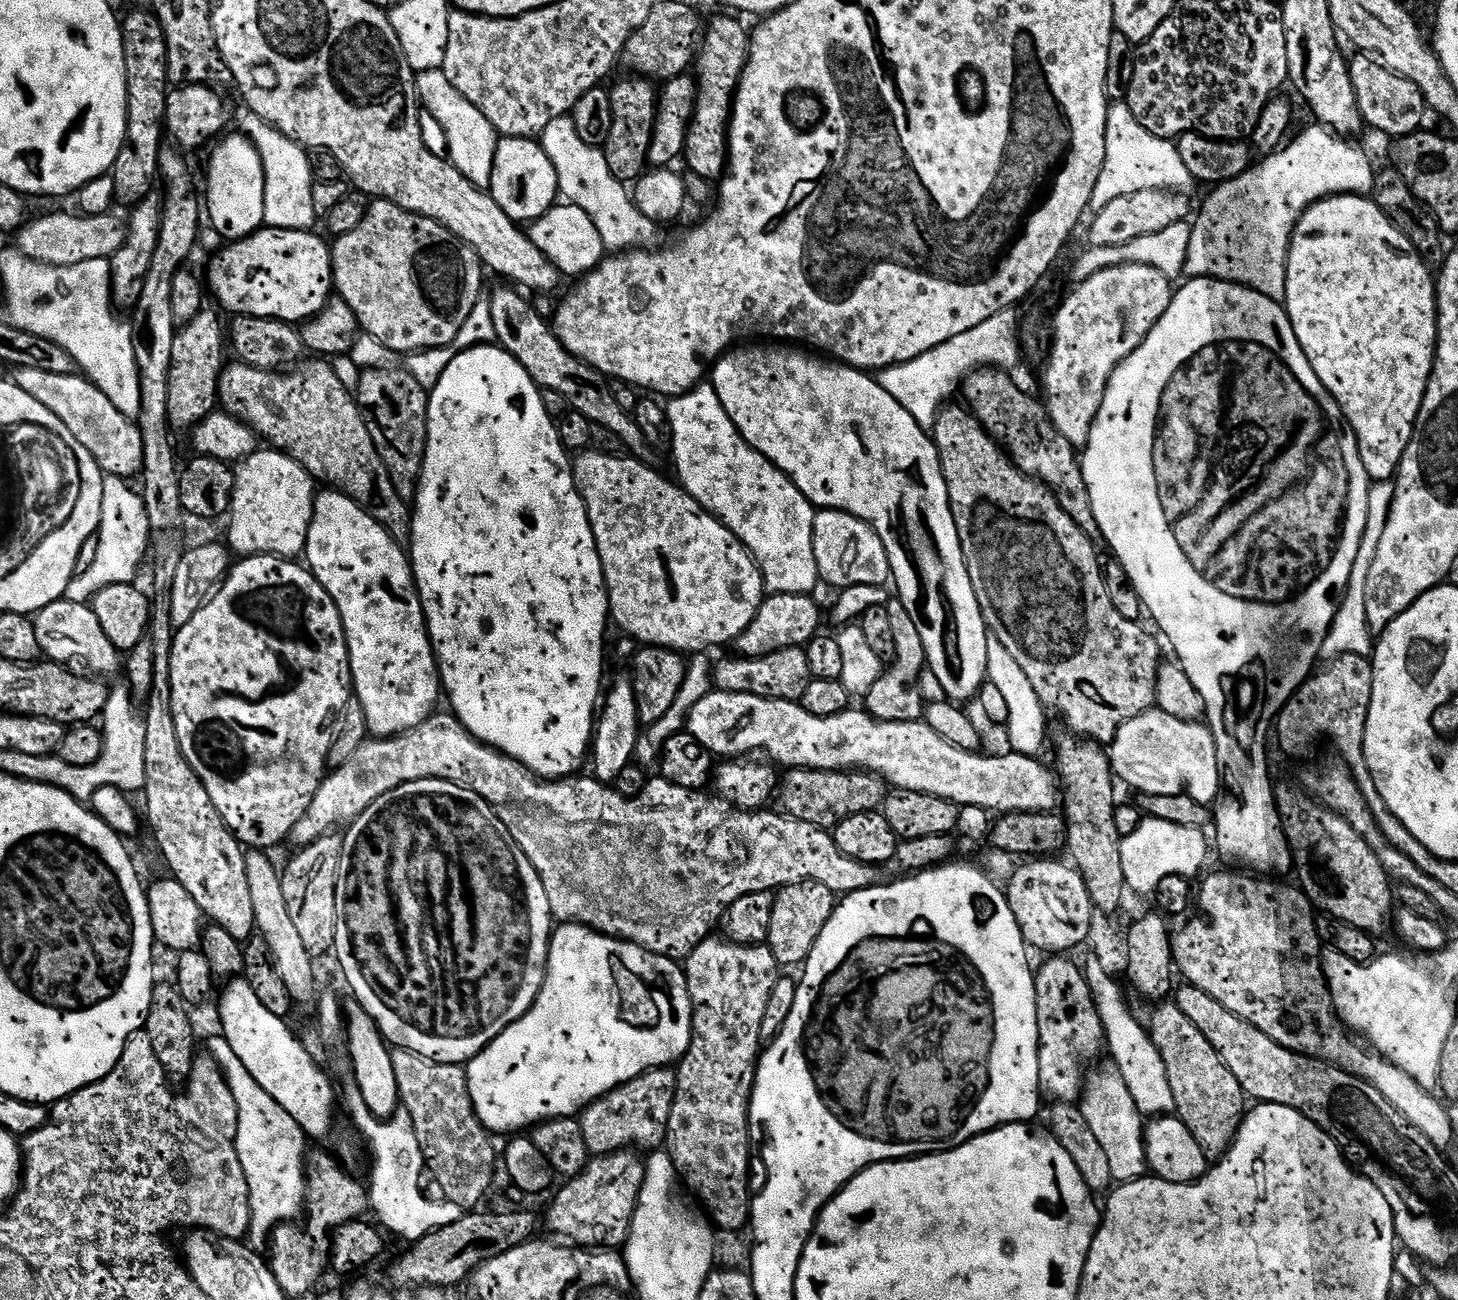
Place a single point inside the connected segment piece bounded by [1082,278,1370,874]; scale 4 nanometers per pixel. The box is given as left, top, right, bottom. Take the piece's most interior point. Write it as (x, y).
(1224, 476)

